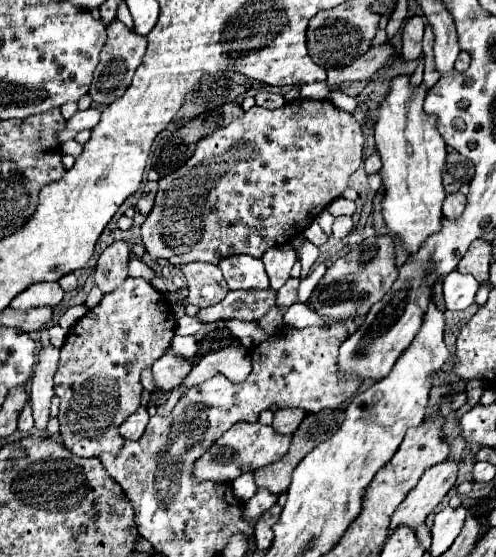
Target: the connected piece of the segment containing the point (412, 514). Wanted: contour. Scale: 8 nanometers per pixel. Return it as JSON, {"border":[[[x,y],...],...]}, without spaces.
{"border":[[[444,460],[428,468],[418,480],[418,484],[408,492],[398,510],[392,514],[388,536],[400,526],[418,528],[420,524],[424,524],[426,516],[440,504],[444,494],[454,486],[456,474],[458,468],[452,460]]]}

